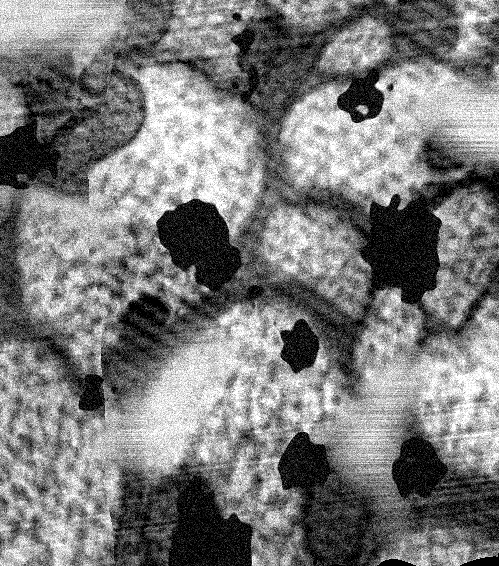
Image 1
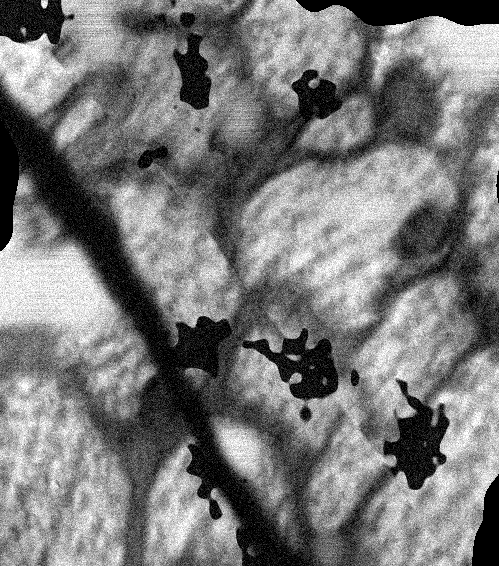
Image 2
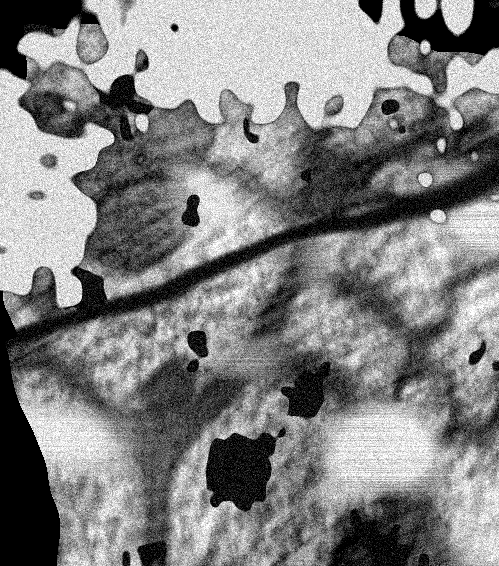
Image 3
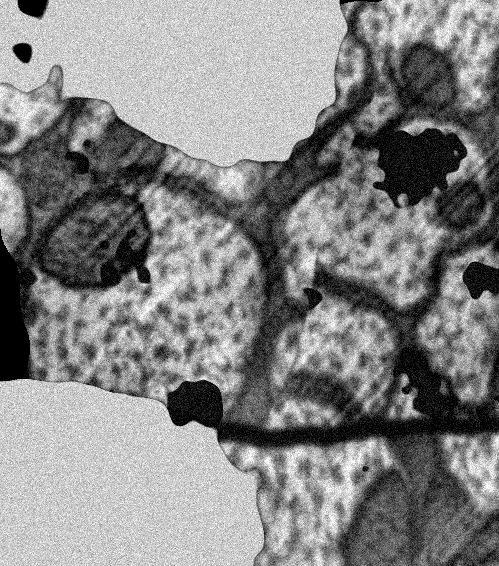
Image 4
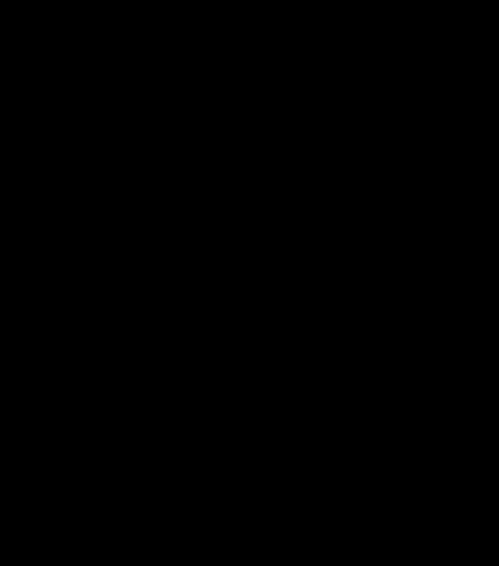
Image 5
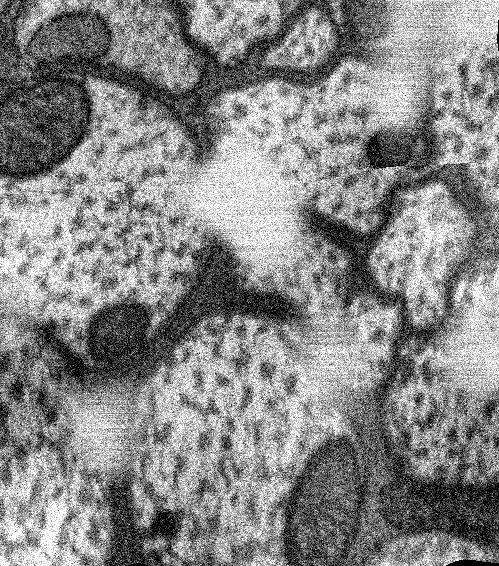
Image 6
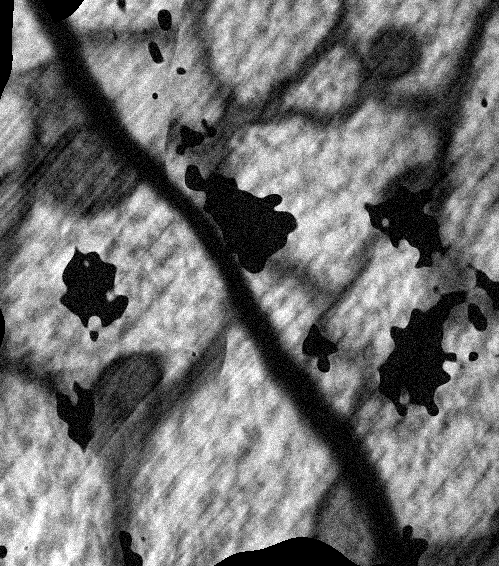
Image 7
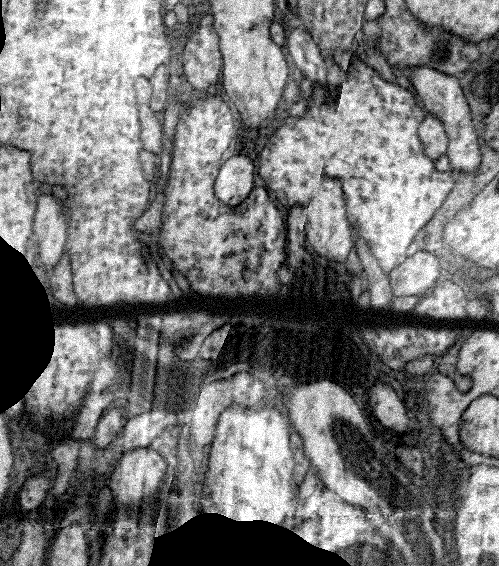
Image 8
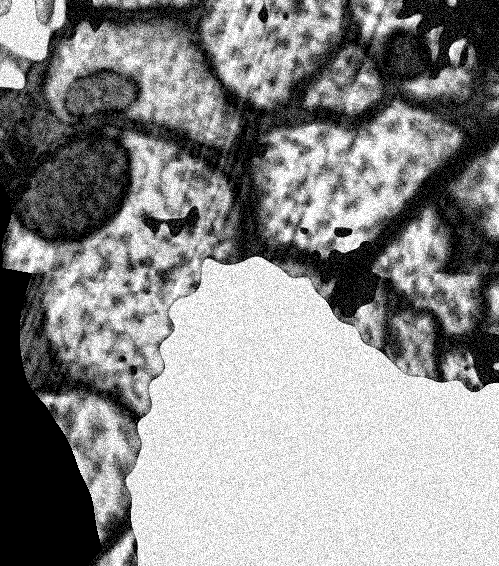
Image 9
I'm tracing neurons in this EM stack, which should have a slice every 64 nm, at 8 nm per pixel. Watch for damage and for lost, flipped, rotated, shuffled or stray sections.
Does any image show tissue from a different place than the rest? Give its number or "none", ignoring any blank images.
8

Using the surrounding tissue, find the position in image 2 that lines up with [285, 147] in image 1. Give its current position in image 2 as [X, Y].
[246, 230]

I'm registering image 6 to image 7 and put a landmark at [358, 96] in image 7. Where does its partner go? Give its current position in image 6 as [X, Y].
[333, 59]

